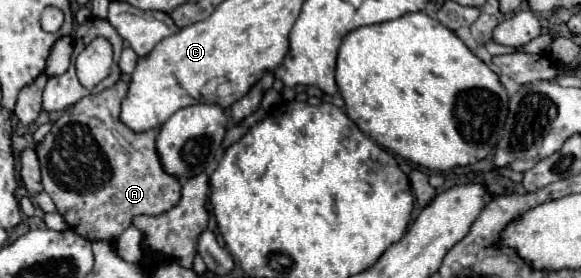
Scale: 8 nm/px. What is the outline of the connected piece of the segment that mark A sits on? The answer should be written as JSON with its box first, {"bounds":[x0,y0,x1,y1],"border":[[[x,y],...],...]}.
{"bounds":[36,81,180,243],"border":[[[118,81],[114,87],[102,93],[86,95],[76,105],[72,105],[56,123],[52,123],[52,131],[44,137],[44,143],[36,147],[46,193],[54,199],[58,213],[66,219],[66,223],[80,237],[90,241],[102,239],[114,243],[136,215],[160,215],[176,207],[180,201],[180,181],[164,171],[160,157],[156,155],[158,129],[134,133],[118,119],[126,93],[128,85]]]}

